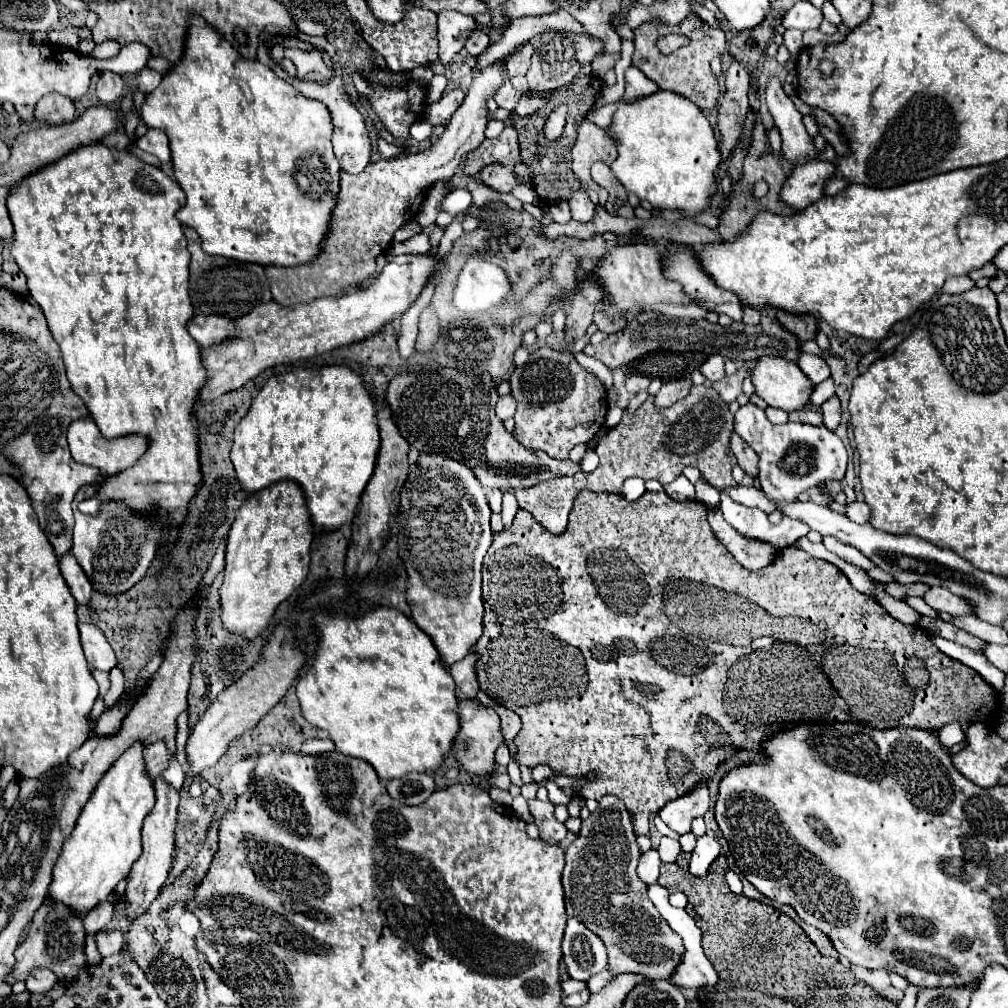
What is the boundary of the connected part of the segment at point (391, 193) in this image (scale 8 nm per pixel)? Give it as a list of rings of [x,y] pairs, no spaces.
[[[509,56],[481,70],[481,74],[473,80],[463,104],[451,116],[443,136],[439,136],[431,148],[419,154],[405,154],[371,162],[357,176],[341,172],[339,204],[335,206],[329,240],[325,242],[319,258],[291,270],[275,270],[275,266],[265,268],[273,298],[277,302],[285,306],[289,306],[291,302],[311,302],[319,296],[337,294],[337,290],[345,290],[345,286],[359,286],[375,274],[373,258],[391,246],[397,228],[405,226],[419,214],[431,186],[437,180],[451,178],[457,172],[463,154],[469,154],[485,140],[485,128],[489,122],[487,100],[493,98],[495,92],[503,86],[503,70],[507,68],[507,58]]]

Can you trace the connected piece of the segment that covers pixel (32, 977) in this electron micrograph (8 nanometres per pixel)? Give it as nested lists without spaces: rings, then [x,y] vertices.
[[[35,970],[35,974],[29,974],[27,988],[31,992],[47,992],[57,984],[57,976],[51,970]]]

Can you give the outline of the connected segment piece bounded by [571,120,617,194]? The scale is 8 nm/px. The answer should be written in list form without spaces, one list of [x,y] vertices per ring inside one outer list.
[[[589,120],[583,122],[577,128],[577,142],[571,150],[571,156],[573,156],[573,172],[577,174],[581,184],[595,190],[597,194],[607,194],[607,190],[597,186],[597,182],[589,174],[593,162],[603,160],[605,164],[611,164],[617,158],[617,142],[607,134],[607,128],[599,128]]]

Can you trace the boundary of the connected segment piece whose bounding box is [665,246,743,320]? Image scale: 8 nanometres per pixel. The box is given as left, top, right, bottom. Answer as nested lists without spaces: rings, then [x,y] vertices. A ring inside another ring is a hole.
[[[669,246],[665,276],[677,280],[683,286],[685,294],[689,294],[699,306],[717,310],[717,314],[727,314],[733,320],[741,320],[743,308],[739,306],[737,296],[713,286],[713,282],[709,282],[709,278],[705,278],[705,272],[701,272],[697,266],[697,260],[689,248]]]

